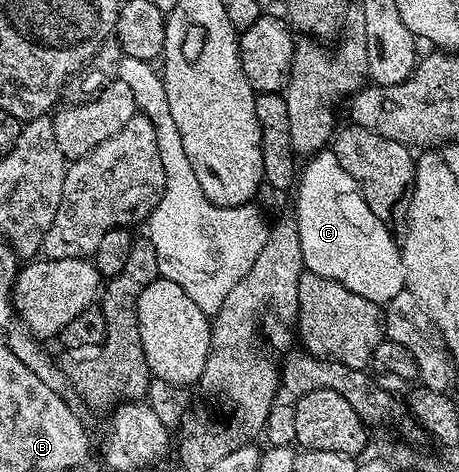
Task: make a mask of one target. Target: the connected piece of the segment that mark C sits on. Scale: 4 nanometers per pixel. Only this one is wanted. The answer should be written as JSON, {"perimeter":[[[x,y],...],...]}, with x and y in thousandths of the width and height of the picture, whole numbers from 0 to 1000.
{"perimeter":[[[719,316],[697,318],[664,343],[645,392],[649,417],[641,458],[651,477],[651,504],[664,568],[702,589],[745,600],[758,614],[826,646],[839,646],[885,608],[882,566],[876,559],[874,521],[854,502],[852,483],[806,445],[771,379],[734,341]]]}

